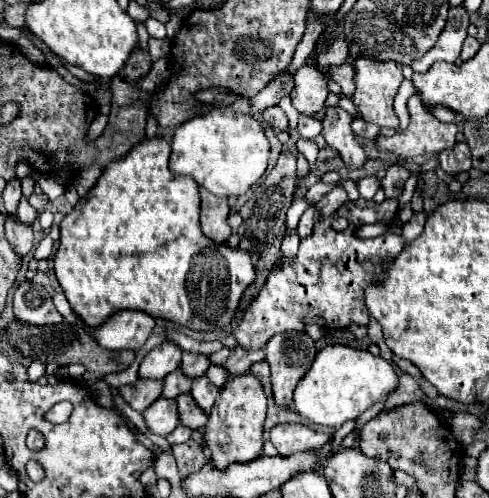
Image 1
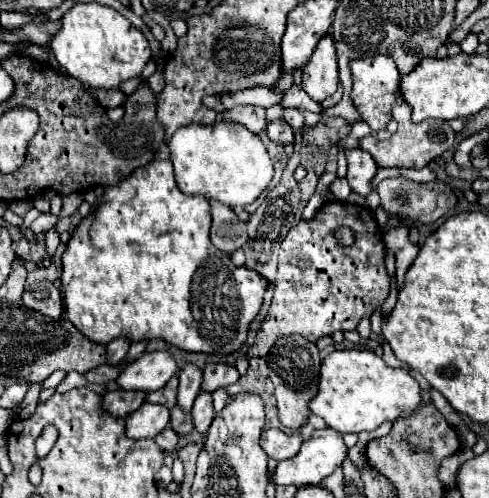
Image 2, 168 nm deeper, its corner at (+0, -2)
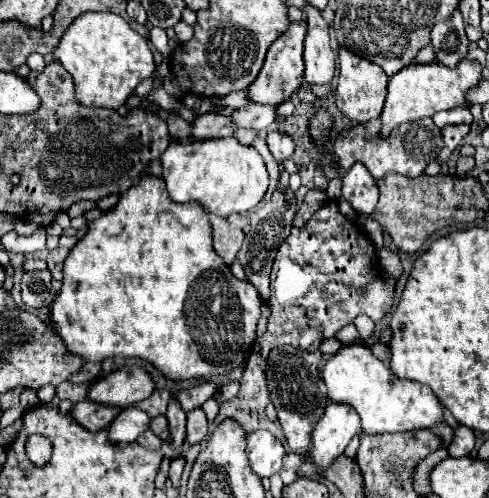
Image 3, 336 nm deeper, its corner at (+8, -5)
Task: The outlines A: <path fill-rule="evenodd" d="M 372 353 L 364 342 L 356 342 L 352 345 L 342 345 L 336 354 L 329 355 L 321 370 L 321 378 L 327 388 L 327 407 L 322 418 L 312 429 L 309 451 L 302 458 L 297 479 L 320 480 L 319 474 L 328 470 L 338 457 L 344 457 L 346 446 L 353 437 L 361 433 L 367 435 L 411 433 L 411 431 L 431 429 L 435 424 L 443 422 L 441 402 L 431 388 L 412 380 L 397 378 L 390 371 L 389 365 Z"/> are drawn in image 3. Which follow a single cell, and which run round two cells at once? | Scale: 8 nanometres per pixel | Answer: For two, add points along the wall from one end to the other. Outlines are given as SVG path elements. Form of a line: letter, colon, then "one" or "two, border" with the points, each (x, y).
A: two, border (327, 403), (334, 402), (349, 405), (359, 417), (362, 432)

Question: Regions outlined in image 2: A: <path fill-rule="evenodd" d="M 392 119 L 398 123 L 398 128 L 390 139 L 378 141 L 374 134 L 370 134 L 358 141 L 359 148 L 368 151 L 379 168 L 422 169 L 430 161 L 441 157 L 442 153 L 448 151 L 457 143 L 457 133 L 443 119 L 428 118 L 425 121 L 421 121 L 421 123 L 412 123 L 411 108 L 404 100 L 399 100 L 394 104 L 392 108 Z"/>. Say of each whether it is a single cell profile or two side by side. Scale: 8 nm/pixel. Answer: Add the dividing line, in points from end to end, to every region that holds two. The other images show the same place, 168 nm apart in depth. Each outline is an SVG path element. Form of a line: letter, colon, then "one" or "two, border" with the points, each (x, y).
A: one

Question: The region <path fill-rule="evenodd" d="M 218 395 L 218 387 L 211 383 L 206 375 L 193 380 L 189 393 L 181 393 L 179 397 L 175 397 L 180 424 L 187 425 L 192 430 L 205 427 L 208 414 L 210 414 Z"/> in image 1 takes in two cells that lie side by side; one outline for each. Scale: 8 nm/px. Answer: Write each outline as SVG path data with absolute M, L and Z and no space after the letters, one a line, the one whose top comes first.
M206 375L197 377L193 380L190 394L196 400L196 404L210 414L212 407L214 406L215 399L218 398L219 389L211 383L210 379Z
M181 393L179 397L175 397L178 405L178 413L181 425L187 425L189 429L199 430L205 427L208 421L208 414L196 404L196 400L192 394Z

